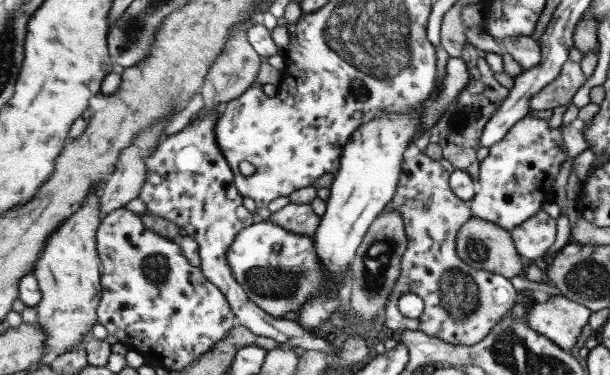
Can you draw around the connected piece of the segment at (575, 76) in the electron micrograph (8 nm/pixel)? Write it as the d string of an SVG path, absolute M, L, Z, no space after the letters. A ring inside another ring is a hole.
M567 60L560 74L549 85L542 87L529 98L529 110L547 111L560 105L572 103L573 95L585 83L581 65Z

